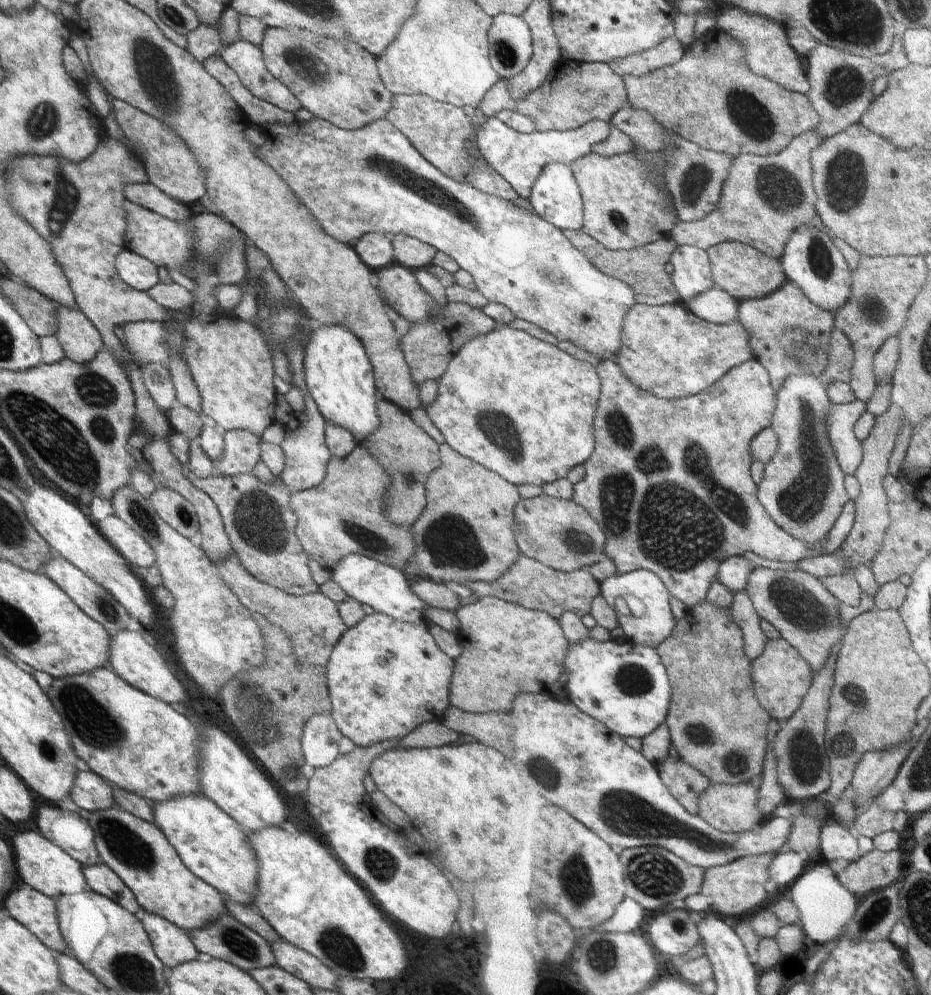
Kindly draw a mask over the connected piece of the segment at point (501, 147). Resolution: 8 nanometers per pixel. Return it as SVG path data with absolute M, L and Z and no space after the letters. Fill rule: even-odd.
M495 116L486 117L477 128L477 148L481 156L500 176L507 180L518 197L529 200L532 187L543 168L550 163L570 164L573 160L592 152L596 143L610 136L609 123L594 119L577 129L567 131L534 131L530 134L516 132Z

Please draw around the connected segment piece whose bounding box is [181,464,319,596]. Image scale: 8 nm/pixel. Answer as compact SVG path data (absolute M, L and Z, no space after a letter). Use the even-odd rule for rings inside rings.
M181 464L181 469L196 488L212 498L223 520L231 549L254 578L289 595L302 596L318 592L319 586L312 580L308 566L310 558L295 535L297 516L291 507L291 494L294 492L279 477L271 483L247 474L201 479L189 465Z

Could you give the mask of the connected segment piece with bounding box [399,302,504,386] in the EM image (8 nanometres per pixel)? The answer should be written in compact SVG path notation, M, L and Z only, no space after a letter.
M446 303L444 306L443 313L439 316L433 319L432 321L428 321L427 323L420 324L420 323L410 323L410 328L408 331L408 334L404 335L404 338L399 339L399 347L401 348L402 354L404 355L405 361L407 362L407 365L409 366L409 371L412 377L412 380L420 386L423 382L429 381L429 380L435 380L438 382L439 378L444 374L444 371L447 369L448 363L450 360L452 360L452 357L458 352L458 349L469 339L472 338L474 335L477 334L486 334L488 331L491 331L492 329L495 329L498 325L504 325L504 324L498 324L493 318L490 318L489 316L486 316L480 309L472 308L471 306L468 306L464 303Z

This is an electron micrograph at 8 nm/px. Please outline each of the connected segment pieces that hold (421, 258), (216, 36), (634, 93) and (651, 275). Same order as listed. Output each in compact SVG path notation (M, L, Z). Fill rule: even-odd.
M404 234L390 236L395 252L395 260L407 269L425 269L433 264L433 258L439 251L420 239Z
M200 23L196 30L189 32L185 37L187 38L187 48L190 54L202 62L208 57L214 56L221 52L223 42L221 34L219 33L218 25L205 25Z
M715 26L706 32L706 34L703 34L699 39L692 40L692 46L689 46L684 51L684 56L681 56L681 59L673 65L652 71L645 77L624 75L623 79L624 84L626 85L628 104L630 104L630 106L638 110L648 111L656 121L658 121L672 134L676 133L679 137L689 140L690 142L693 142L706 150L716 151L717 153L728 152L728 154L732 154L733 157L736 156L736 154L740 154L740 152L742 152L742 154L754 154L754 150L758 150L758 155L762 152L762 156L766 156L766 152L768 152L768 150L770 150L770 152L782 150L782 148L786 148L789 145L789 142L792 142L792 139L796 138L799 134L816 130L820 122L819 114L816 110L814 110L814 107L812 106L812 103L807 95L794 91L788 92L788 90L784 90L784 88L776 86L774 82L770 82L768 78L754 76L744 60L744 51L739 45L739 42L733 38L730 38L727 34L722 33L721 30L718 30ZM754 90L782 90L782 92L786 92L786 94L782 94L782 98L784 98L784 108L782 108L782 104L780 104L780 102L782 102L782 98L780 98L780 94L778 94L778 92L776 92L776 102L774 102L774 100L772 100L772 96L770 96L770 104L768 104L768 106L766 106L766 104L758 106L758 104L756 104L758 100L754 98Z
M566 229L562 232L570 244L575 246L576 250L579 250L596 270L631 286L635 290L638 303L658 306L678 302L677 290L669 270L673 250L678 244L671 236L632 250L613 251L605 246L600 246L584 230Z

